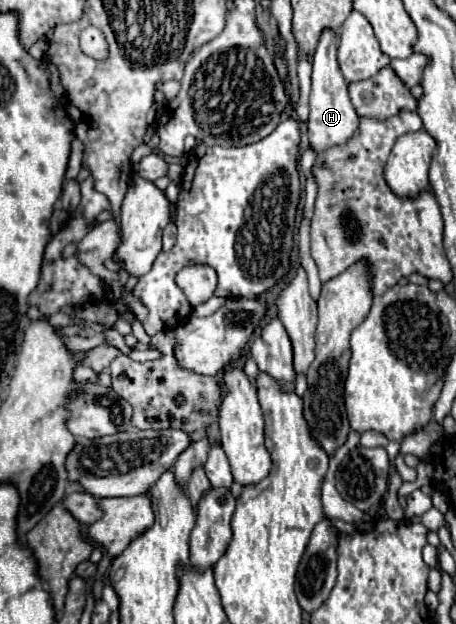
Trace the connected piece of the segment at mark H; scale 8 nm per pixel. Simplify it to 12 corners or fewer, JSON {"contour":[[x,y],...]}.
{"contour":[[337,33],[313,53],[309,143],[325,151],[359,129]]}

